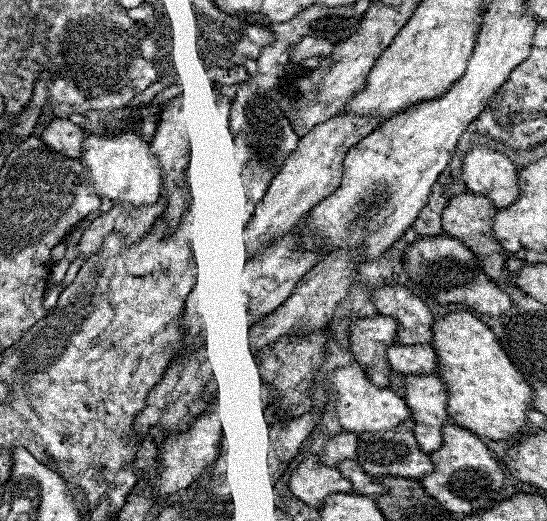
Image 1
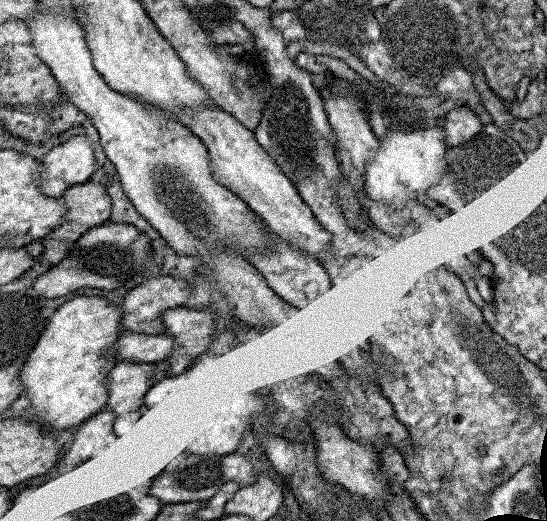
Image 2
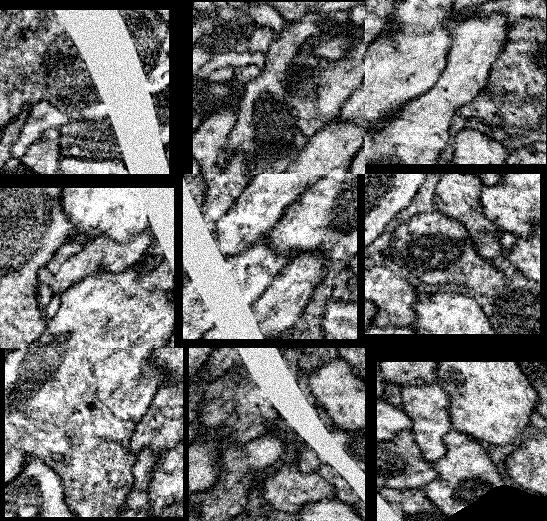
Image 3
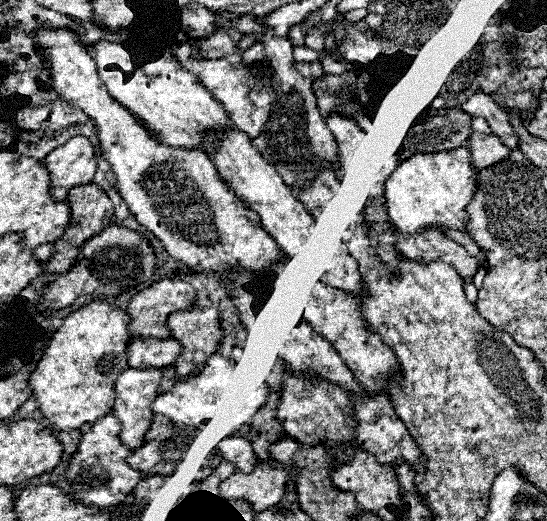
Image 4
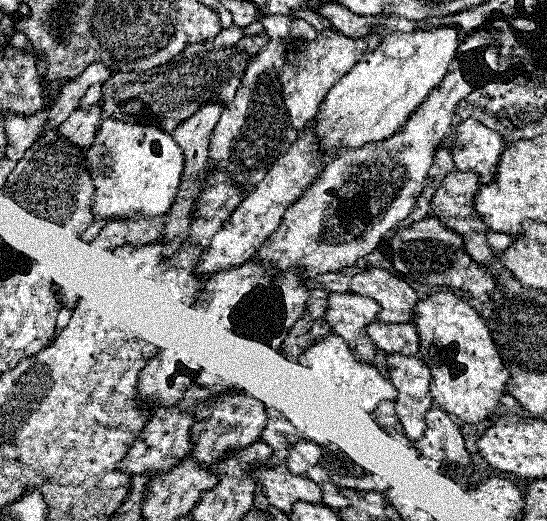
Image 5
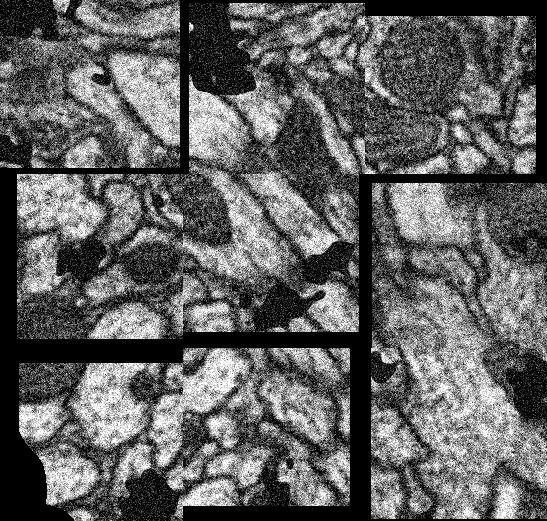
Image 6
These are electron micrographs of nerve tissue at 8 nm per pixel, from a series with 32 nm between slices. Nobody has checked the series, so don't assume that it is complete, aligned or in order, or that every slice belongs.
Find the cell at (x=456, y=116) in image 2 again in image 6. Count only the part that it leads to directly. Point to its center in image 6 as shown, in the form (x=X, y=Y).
(x=470, y=160)

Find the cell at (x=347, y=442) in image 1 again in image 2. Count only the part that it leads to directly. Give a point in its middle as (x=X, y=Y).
(x=237, y=468)

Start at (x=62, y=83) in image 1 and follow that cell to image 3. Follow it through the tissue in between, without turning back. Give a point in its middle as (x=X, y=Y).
(x=44, y=116)

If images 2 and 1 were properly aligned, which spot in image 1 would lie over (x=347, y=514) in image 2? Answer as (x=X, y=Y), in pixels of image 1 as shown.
(x=185, y=513)

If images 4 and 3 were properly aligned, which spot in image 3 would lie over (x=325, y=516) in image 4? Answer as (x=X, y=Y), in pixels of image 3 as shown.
(x=218, y=520)

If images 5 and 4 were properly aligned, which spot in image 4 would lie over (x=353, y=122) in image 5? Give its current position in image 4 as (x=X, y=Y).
(x=197, y=131)

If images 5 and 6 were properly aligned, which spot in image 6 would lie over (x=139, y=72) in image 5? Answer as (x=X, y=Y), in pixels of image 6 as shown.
(x=414, y=113)

